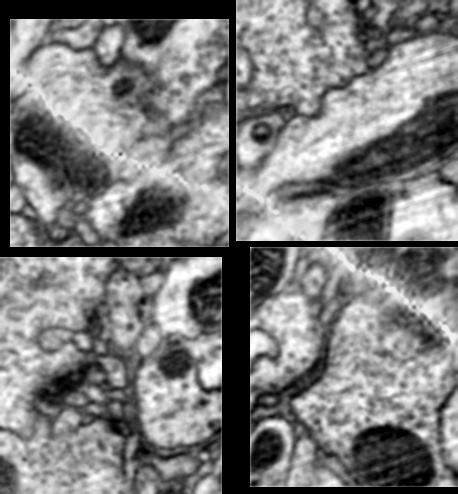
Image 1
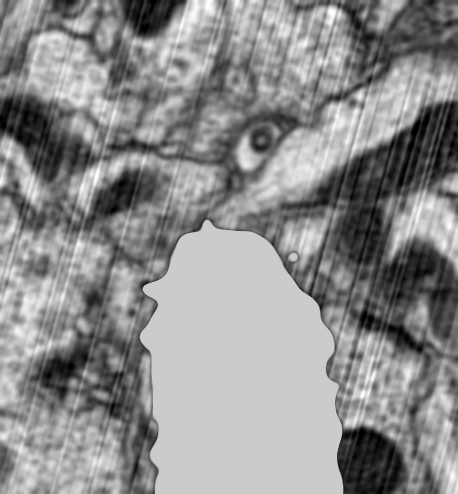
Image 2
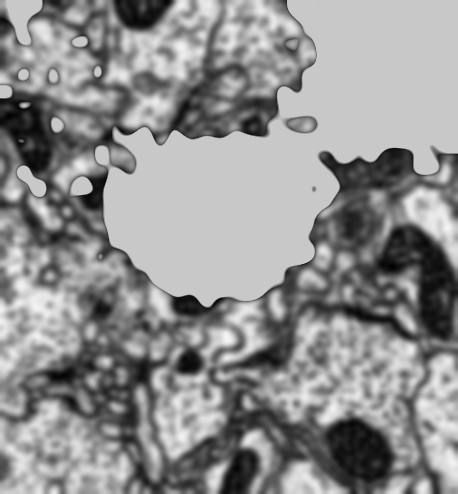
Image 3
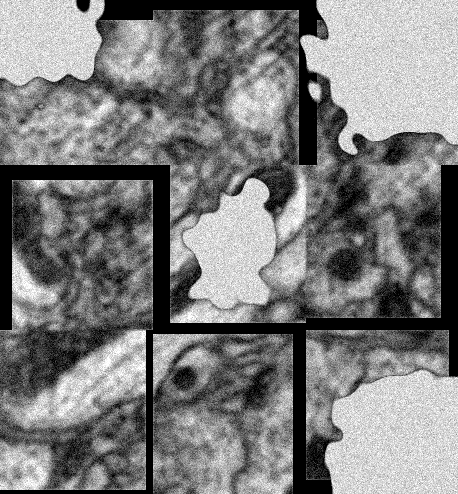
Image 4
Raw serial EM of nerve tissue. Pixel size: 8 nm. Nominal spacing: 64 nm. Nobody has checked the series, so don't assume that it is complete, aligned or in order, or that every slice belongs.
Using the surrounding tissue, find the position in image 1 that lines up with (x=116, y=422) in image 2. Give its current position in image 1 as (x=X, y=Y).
(x=115, y=437)

